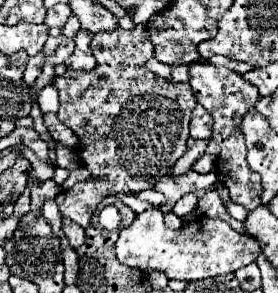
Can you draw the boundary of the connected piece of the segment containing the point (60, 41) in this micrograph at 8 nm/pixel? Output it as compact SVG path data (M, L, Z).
M58 35L58 37L48 37L46 45L44 45L44 55L46 55L46 61L42 68L42 75L36 79L34 85L32 85L32 95L36 95L44 85L48 85L52 79L54 79L54 65L58 63L66 63L66 59L72 55L74 51L74 39L70 37L64 37L64 35Z

